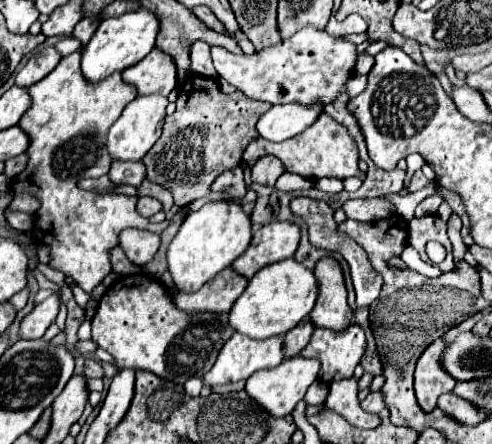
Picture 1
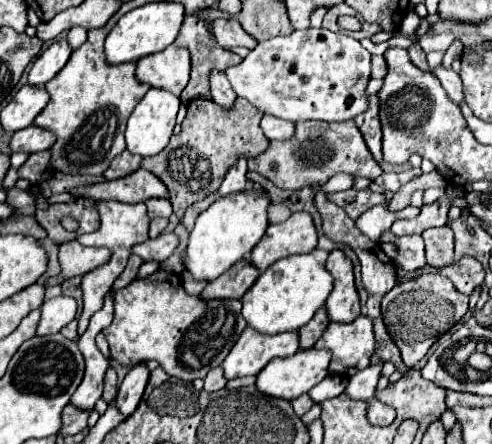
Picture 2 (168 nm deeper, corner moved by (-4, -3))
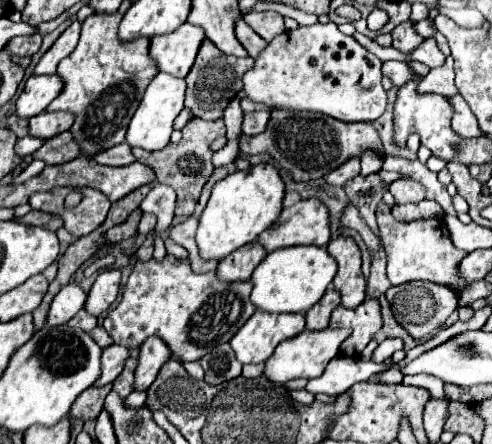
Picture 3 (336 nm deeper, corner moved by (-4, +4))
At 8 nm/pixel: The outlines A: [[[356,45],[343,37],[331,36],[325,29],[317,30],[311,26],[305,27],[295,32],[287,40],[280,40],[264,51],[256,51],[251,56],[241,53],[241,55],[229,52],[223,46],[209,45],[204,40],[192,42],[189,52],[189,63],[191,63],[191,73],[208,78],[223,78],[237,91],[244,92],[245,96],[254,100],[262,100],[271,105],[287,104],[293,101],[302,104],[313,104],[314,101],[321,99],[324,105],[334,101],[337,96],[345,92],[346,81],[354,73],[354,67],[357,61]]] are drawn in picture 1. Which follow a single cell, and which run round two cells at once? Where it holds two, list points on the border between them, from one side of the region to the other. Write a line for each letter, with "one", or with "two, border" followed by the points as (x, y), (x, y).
A: two, border (210, 45), (209, 53), (217, 77)

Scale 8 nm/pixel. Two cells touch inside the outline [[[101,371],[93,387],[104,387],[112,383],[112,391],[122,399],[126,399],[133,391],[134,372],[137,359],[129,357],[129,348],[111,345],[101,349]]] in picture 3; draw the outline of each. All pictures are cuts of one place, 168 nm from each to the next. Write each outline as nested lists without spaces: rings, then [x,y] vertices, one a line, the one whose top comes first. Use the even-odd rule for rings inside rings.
[[[111,345],[101,349],[101,371],[99,379],[96,379],[93,387],[104,387],[111,384],[124,369],[124,363],[129,358],[129,348],[120,345]]]
[[[129,357],[124,363],[124,369],[120,375],[113,380],[112,391],[116,392],[122,399],[126,399],[133,391],[134,372],[137,366],[137,359]]]

